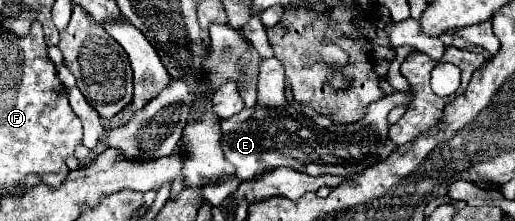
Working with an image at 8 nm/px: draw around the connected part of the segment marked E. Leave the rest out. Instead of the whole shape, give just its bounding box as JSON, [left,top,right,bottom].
[209,90,413,184]

